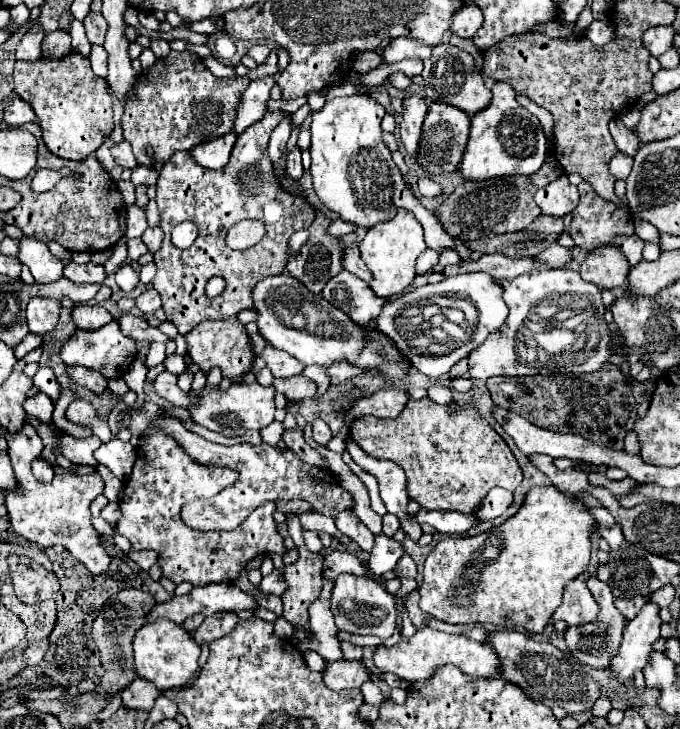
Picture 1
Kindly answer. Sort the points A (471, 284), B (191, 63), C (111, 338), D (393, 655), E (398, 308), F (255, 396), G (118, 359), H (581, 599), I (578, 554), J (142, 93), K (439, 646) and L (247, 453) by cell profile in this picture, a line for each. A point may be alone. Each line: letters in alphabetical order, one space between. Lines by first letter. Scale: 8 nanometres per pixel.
A E
B J
C G
D K
F
H
I
L

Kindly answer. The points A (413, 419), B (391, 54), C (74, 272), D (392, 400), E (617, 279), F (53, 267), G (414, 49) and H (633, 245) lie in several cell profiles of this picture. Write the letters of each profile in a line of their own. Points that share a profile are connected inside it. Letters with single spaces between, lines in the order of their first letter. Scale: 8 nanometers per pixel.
A
B G
C
D
E
F
H

